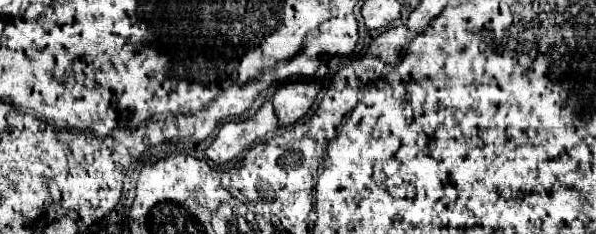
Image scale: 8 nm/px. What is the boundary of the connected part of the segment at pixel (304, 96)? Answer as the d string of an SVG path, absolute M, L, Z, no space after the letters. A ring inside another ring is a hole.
M316 81L280 85L272 99L280 125L286 127L302 119L310 111L318 91L320 91L320 85Z

